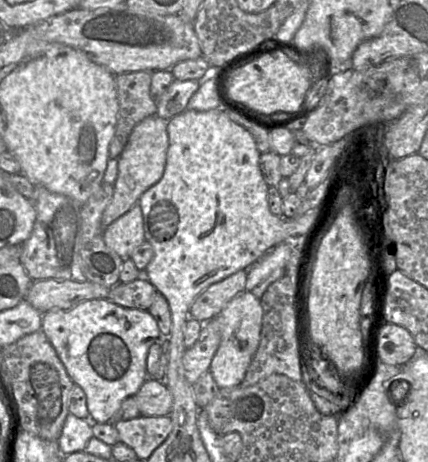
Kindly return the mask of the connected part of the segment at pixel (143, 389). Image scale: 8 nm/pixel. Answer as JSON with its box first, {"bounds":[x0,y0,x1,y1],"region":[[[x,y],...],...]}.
{"bounds":[134,377,173,416],"region":[[[149,377],[134,395],[141,415],[169,416],[173,396],[164,380]]]}

